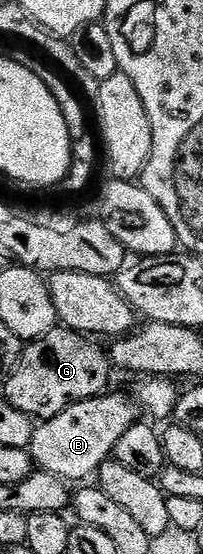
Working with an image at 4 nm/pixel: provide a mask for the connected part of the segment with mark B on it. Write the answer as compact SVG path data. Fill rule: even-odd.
M104 392L97 398L74 402L69 408L65 408L57 416L40 421L35 428L35 435L30 444L31 459L35 461L38 469L44 470L66 480L68 483L76 484L82 478L87 478L96 473L104 462L108 461L115 453L117 440L125 436L130 426L140 421L141 410L134 397L126 398L123 394L111 394Z

